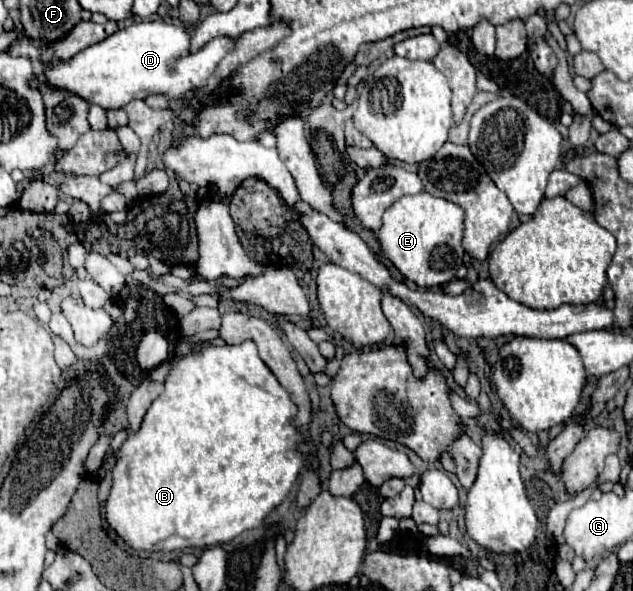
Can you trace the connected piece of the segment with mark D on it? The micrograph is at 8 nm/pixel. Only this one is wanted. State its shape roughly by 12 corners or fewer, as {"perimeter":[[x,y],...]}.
{"perimeter":[[177,22],[131,24],[31,86],[105,110],[151,94],[181,100],[237,42],[189,54]]}

